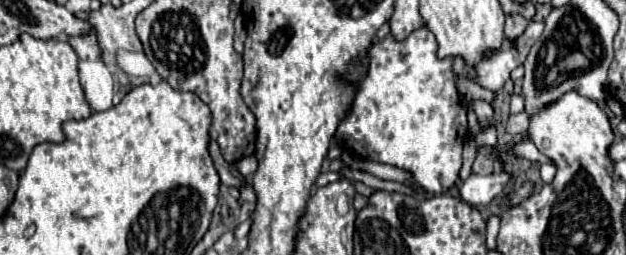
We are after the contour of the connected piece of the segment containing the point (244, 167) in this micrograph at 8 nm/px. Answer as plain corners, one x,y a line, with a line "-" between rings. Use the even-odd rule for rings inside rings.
244,157
242,161
238,161
238,163
234,163
234,167
242,173
242,175
246,175
246,177
250,177
250,175
254,175
256,173
256,167
258,167
258,161
254,159
254,157

